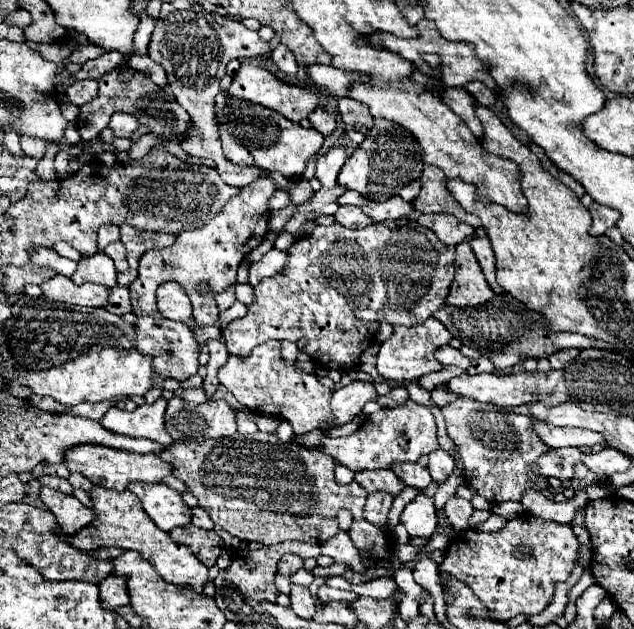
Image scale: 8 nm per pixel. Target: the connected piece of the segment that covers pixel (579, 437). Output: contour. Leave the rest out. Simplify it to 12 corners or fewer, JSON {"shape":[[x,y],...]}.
{"shape":[[535,421],[533,431],[551,447],[593,447],[601,435]]}

